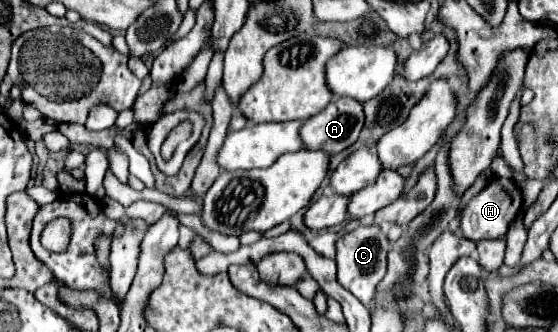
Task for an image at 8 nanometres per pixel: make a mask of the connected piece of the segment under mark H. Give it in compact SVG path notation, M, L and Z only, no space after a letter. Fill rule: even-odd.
M492 180L484 190L480 190L462 210L460 232L468 240L480 242L484 238L502 240L508 234L510 224L516 220L522 198L516 190L512 194L504 190L498 180Z

